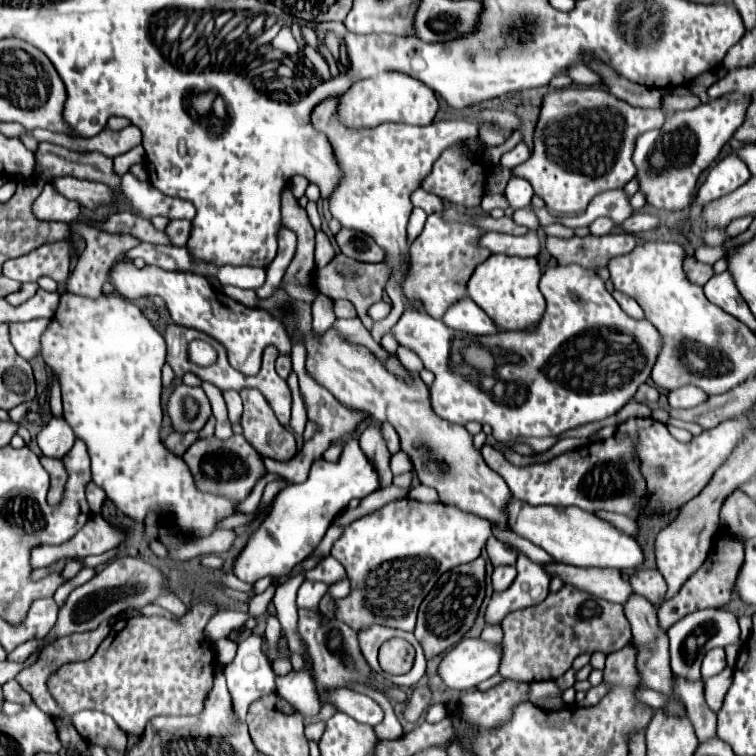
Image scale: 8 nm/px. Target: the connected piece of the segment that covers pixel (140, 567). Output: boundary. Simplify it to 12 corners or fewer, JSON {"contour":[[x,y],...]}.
{"contour":[[116,558],[70,592],[46,638],[8,654],[26,662],[47,641],[94,630],[164,588],[148,562]]}

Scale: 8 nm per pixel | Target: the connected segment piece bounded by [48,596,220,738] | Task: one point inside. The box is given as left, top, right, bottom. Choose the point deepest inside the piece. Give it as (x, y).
(148, 666)

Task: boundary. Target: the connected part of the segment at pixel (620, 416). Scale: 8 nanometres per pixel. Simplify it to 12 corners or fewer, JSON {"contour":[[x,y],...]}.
{"contour":[[630,400],[616,414],[616,426],[630,418],[650,418],[648,404]]}

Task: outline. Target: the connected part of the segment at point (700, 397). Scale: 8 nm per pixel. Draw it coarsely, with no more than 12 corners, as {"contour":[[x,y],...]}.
{"contour":[[696,386],[668,394],[672,408],[694,408],[708,396]]}

